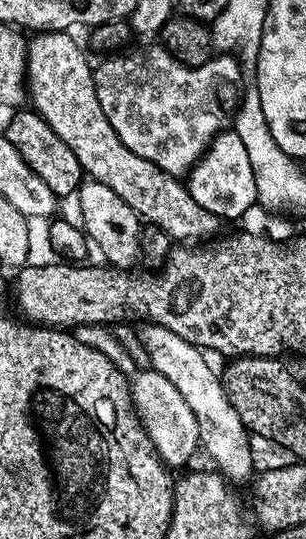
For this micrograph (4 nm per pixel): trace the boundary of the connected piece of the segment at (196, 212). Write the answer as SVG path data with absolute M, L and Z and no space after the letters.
M42 31L29 38L25 83L29 104L34 104L31 105L33 112L40 114L48 127L72 147L72 155L76 155L83 174L116 191L143 222L162 228L178 243L198 243L201 237L213 238L219 232L217 229L223 228L222 218L212 215L212 211L204 211L179 178L124 147L120 135L116 135L112 123L108 123L104 107L100 107L94 90L92 61L90 65L85 51L70 37L73 36L66 31Z

